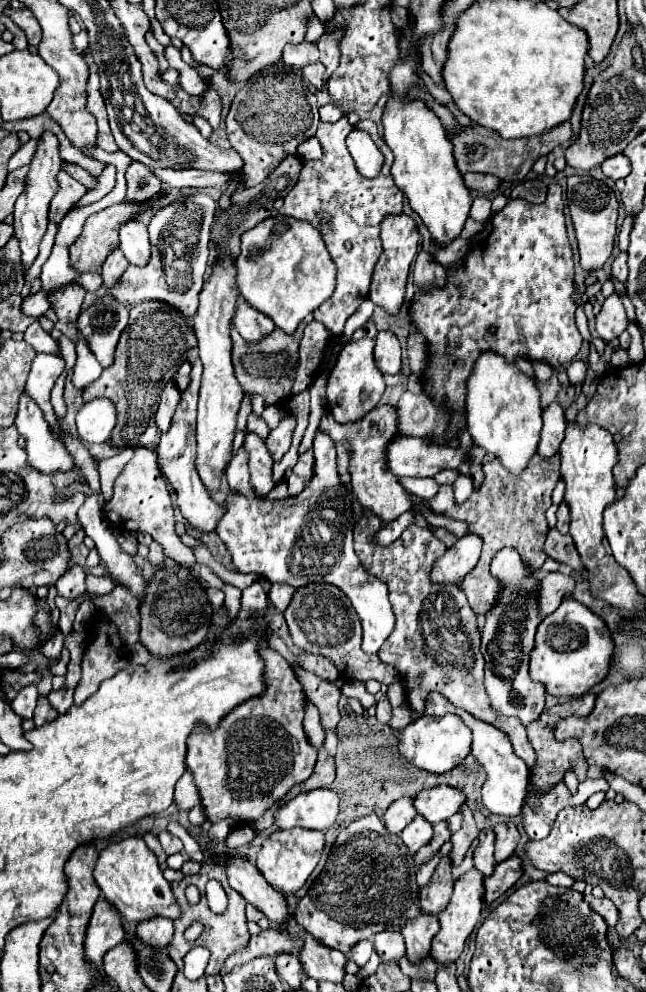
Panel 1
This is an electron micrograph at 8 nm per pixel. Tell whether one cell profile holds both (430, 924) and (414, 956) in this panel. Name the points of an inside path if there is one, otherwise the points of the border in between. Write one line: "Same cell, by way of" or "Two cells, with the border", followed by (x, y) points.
Same cell, by way of (428, 934), (415, 956)

